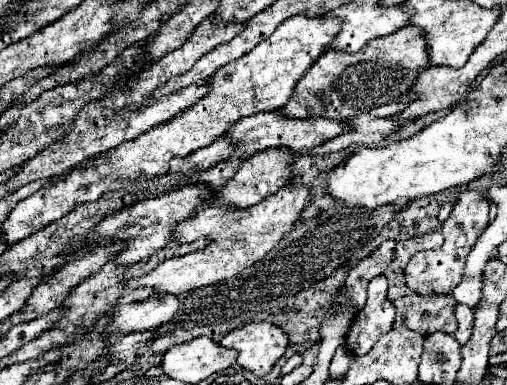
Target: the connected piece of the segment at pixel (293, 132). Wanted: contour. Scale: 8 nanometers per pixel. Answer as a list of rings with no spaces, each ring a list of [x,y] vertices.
[[[276,111],[270,113],[260,113],[260,115],[250,115],[246,119],[240,119],[238,123],[232,125],[232,129],[228,131],[228,139],[238,139],[238,147],[232,153],[232,157],[228,161],[222,161],[206,171],[198,171],[194,173],[190,179],[186,179],[186,183],[196,183],[196,181],[204,181],[210,187],[222,187],[222,183],[226,183],[226,179],[230,179],[230,175],[234,175],[234,171],[238,171],[238,163],[242,163],[242,159],[248,159],[250,155],[254,155],[256,151],[264,151],[268,147],[288,147],[294,153],[306,153],[318,145],[322,145],[324,141],[330,141],[346,131],[350,131],[352,127],[346,121],[332,121],[332,119],[298,119],[298,117],[286,117],[280,115]]]

